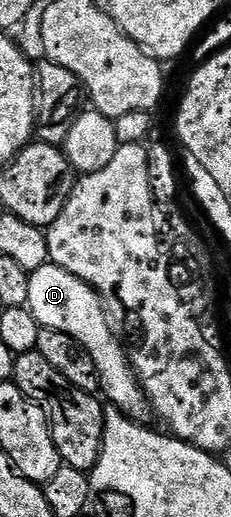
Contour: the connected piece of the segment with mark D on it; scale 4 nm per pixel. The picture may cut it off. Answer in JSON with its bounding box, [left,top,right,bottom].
[27,261,150,420]

